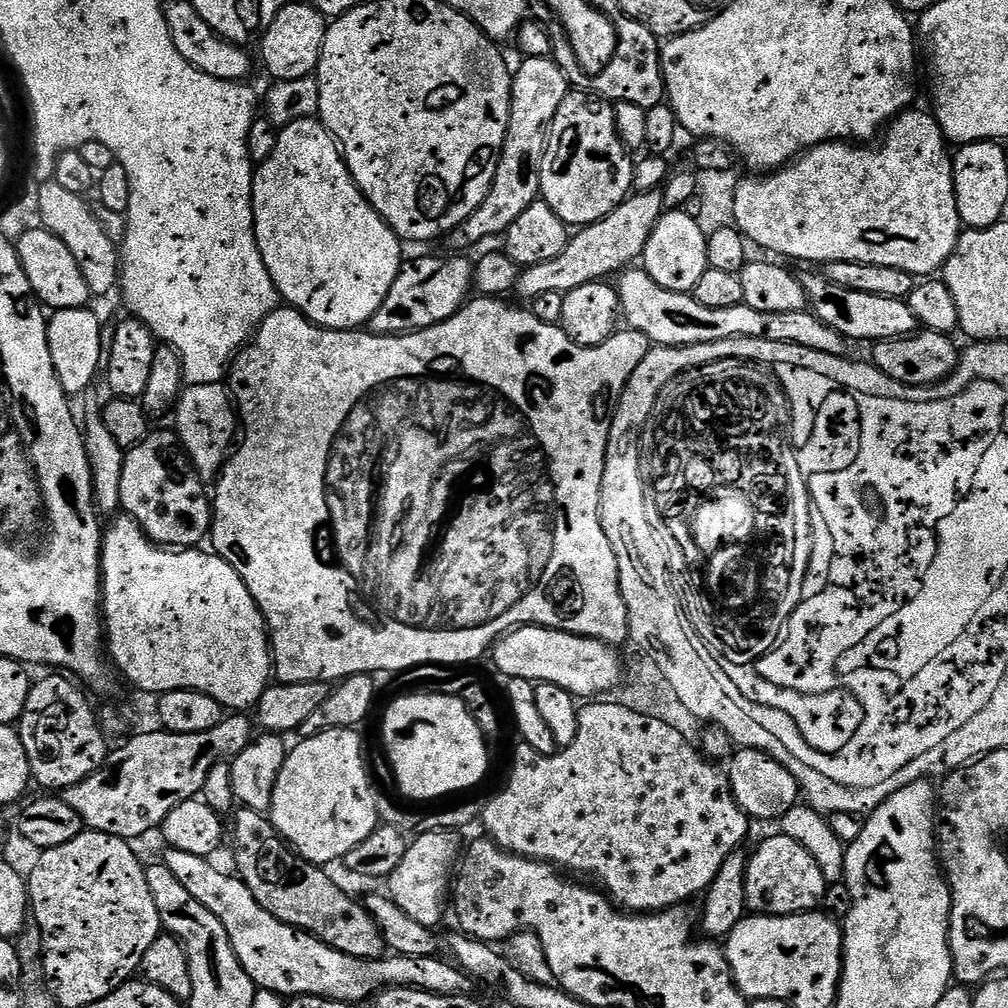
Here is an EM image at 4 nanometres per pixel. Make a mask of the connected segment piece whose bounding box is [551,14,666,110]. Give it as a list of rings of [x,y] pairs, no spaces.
[[[616,14],[611,17],[611,22],[616,27],[616,53],[602,74],[593,76],[590,80],[567,38],[557,39],[553,43],[551,59],[555,60],[559,68],[564,69],[569,85],[584,90],[589,87],[587,84],[592,84],[591,91],[609,102],[633,104],[645,110],[665,103],[664,71],[660,65],[661,41],[646,26],[642,26],[642,22],[629,16]]]

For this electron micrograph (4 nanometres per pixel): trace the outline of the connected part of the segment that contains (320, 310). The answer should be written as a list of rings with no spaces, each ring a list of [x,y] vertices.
[[[319,119],[290,122],[290,126],[279,129],[278,142],[274,145],[270,158],[259,161],[258,167],[253,171],[252,209],[254,210],[256,241],[258,242],[258,250],[262,254],[262,262],[266,262],[266,270],[270,270],[270,278],[280,292],[281,301],[285,305],[297,308],[307,320],[317,324],[320,328],[356,330],[371,321],[372,315],[378,310],[378,306],[382,306],[386,294],[390,294],[390,286],[394,286],[394,282],[400,273],[402,241],[395,230],[372,209],[370,202],[360,193],[360,187],[354,182],[354,178],[350,174],[340,145],[336,143],[335,136],[320,123]]]

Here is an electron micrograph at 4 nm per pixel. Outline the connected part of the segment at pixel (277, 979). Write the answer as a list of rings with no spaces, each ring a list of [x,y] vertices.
[[[168,848],[165,853],[162,862],[170,874],[174,874],[174,878],[178,878],[178,882],[182,882],[182,886],[186,886],[186,890],[190,890],[190,894],[194,894],[194,898],[198,898],[198,902],[202,902],[218,922],[222,922],[222,926],[226,926],[230,946],[234,946],[234,954],[238,954],[242,970],[246,970],[257,989],[272,991],[283,998],[322,996],[325,1000],[340,1000],[346,1006],[360,1004],[363,1000],[371,1001],[385,988],[417,988],[439,996],[473,995],[473,981],[455,963],[440,960],[439,955],[410,958],[392,954],[389,960],[347,956],[317,936],[274,918],[274,914],[270,914],[270,910],[263,908],[258,898],[250,894],[239,875],[215,868],[211,859],[186,854],[177,848]]]

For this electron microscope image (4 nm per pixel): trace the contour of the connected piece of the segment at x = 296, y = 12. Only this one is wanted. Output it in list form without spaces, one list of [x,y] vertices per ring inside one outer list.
[[[294,2],[278,10],[274,22],[270,22],[264,36],[258,42],[260,56],[264,59],[264,68],[272,75],[271,79],[293,80],[313,75],[320,65],[320,55],[328,26],[329,21],[324,13],[310,7],[307,2]]]

